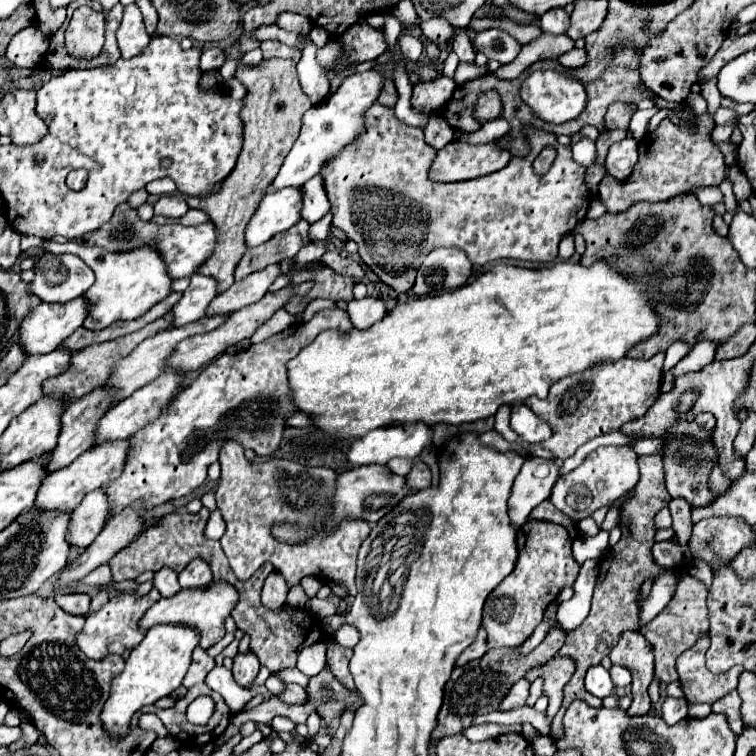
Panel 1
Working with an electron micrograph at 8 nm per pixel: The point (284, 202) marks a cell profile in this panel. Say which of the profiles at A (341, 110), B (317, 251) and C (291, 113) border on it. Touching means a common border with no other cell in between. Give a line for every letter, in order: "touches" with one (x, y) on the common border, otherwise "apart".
A: touches (284, 187)
B: apart
C: touches (250, 218)

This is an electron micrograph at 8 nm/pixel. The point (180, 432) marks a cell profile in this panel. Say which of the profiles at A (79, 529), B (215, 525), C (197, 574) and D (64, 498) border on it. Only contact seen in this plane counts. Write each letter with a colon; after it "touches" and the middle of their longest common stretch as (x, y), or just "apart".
A: touches (107, 501)
B: apart
C: apart
D: touches (122, 467)

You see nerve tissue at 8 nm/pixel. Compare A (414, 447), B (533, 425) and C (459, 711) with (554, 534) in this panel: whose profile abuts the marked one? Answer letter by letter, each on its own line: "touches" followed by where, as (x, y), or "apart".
A: apart
B: apart
C: touches (502, 647)

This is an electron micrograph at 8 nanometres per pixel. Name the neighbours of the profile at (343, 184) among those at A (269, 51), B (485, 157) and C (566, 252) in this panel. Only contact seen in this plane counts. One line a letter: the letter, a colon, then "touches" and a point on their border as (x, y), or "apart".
A: apart
B: touches (461, 180)
C: touches (559, 243)

